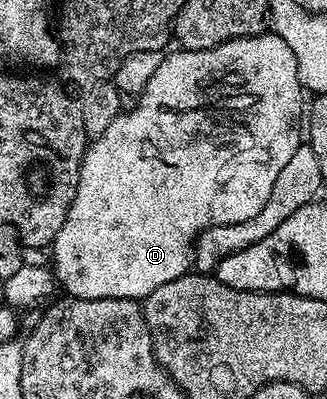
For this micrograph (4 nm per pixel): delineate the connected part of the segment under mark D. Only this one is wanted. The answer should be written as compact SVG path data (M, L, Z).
M272 30L261 32L258 36L244 36L238 40L228 40L207 50L187 52L176 50L153 73L148 73L143 87L136 97L137 108L122 111L103 134L92 137L85 149L85 157L81 163L79 186L75 190L75 198L71 202L71 210L59 226L59 234L51 245L51 269L56 283L70 296L79 298L123 298L124 300L144 301L151 290L159 290L163 282L171 282L186 275L195 260L195 241L202 232L215 226L227 226L235 222L247 222L247 218L255 218L263 206L267 206L267 198L271 198L271 186L275 186L275 178L279 178L283 166L291 159L295 150L303 147L303 89L299 82L299 70L295 62L295 54L291 54L291 46L283 42Z

